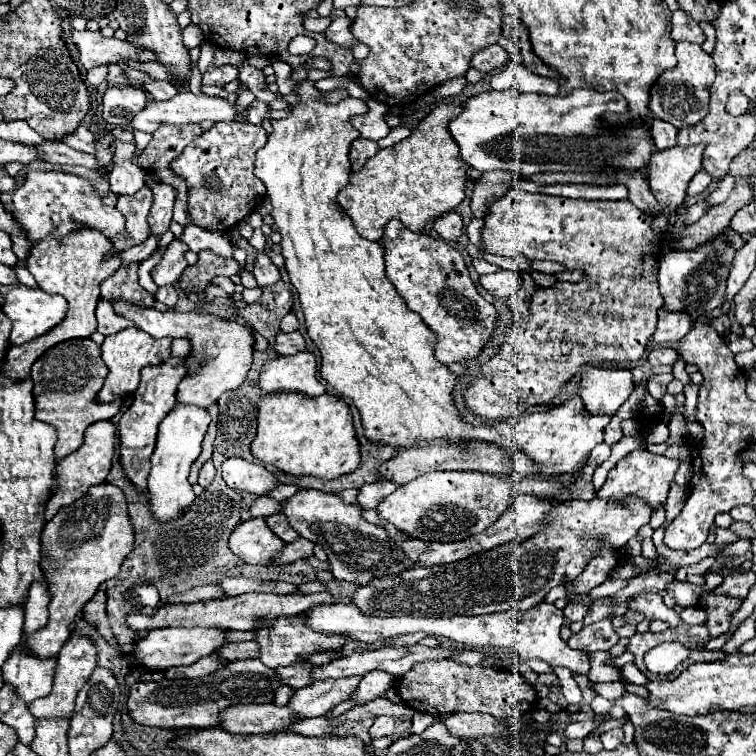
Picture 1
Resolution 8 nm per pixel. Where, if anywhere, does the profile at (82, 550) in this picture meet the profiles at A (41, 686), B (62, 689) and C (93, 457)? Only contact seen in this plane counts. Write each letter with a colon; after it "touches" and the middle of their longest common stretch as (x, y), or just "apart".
A: touches (34, 653)
B: touches (64, 642)
C: touches (76, 500)

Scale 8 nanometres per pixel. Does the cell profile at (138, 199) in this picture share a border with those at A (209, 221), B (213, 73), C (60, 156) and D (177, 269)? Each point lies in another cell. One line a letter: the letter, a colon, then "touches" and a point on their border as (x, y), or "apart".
A: apart
B: apart
C: apart
D: apart

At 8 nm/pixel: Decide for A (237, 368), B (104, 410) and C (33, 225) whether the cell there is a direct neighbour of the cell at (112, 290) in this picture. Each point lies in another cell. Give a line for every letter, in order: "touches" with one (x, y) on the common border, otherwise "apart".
A: touches (132, 301)
B: apart
C: apart

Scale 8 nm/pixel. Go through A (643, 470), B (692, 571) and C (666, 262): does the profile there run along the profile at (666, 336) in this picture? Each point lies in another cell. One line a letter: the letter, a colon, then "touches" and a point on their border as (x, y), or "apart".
A: apart
B: apart
C: touches (678, 311)

